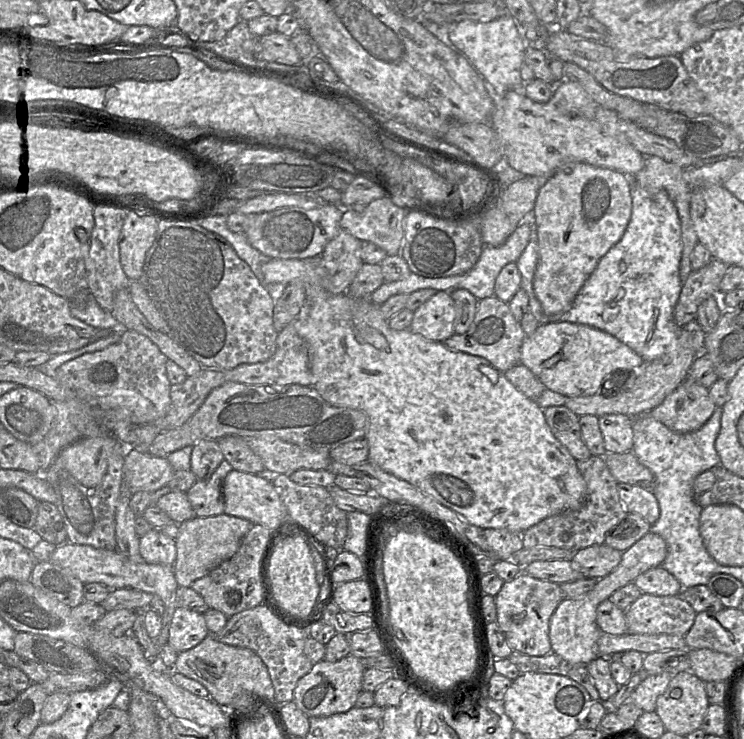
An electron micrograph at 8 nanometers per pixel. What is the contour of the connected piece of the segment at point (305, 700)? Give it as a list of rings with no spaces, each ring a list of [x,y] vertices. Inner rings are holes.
[[[351,654],[336,662],[323,659],[314,664],[312,669],[298,681],[293,701],[309,717],[347,712],[355,706],[363,690],[362,679],[365,669],[362,659]]]

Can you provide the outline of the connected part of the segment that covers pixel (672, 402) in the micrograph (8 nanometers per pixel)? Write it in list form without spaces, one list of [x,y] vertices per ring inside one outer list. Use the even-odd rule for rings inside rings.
[[[686,378],[662,404],[646,414],[672,431],[687,433],[701,428],[716,408],[710,398],[709,388]]]

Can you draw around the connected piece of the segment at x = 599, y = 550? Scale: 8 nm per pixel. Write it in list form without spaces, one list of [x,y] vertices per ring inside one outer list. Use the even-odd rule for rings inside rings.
[[[603,543],[576,551],[571,561],[581,572],[583,578],[599,580],[610,574],[619,565],[622,553]]]

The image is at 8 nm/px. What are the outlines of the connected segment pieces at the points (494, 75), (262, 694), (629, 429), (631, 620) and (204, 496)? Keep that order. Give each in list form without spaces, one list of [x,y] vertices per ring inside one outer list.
[[[508,13],[490,22],[464,20],[448,26],[448,38],[453,45],[484,76],[498,95],[505,95],[510,90],[521,90],[521,66],[527,48],[524,28]]]
[[[211,634],[192,649],[179,652],[175,671],[200,682],[208,689],[214,702],[233,714],[238,711],[235,708],[235,699],[245,692],[254,694],[255,702],[280,705],[275,701],[275,689],[268,669],[256,652],[249,648],[225,644]]]
[[[605,414],[599,417],[606,453],[632,451],[634,445],[633,419],[624,414]]]
[[[643,593],[626,611],[628,633],[685,636],[694,624],[697,613],[678,596]]]
[[[224,459],[210,478],[198,480],[186,492],[196,517],[211,517],[224,513],[222,484],[225,477],[232,470],[231,464]]]

